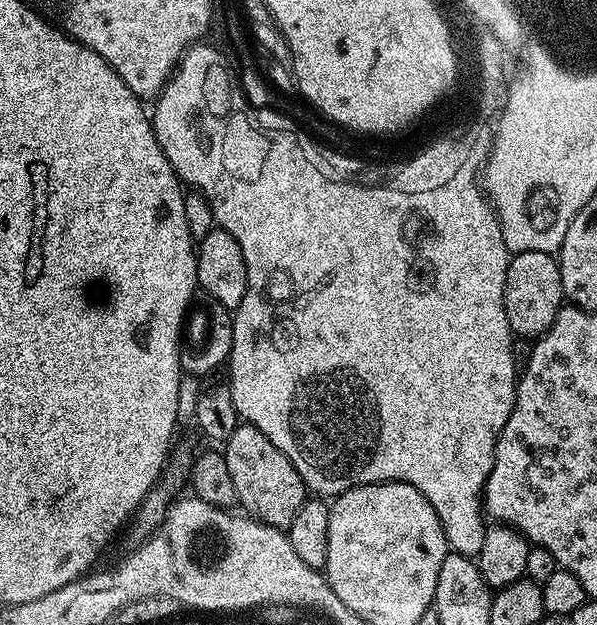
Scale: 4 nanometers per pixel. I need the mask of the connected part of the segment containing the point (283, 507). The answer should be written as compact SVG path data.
M244 423L238 424L228 441L224 442L223 452L235 483L240 508L265 525L288 530L301 504L307 500L307 490L291 459L287 459L287 455L283 455L283 451L279 451L267 435L263 435L263 431Z

